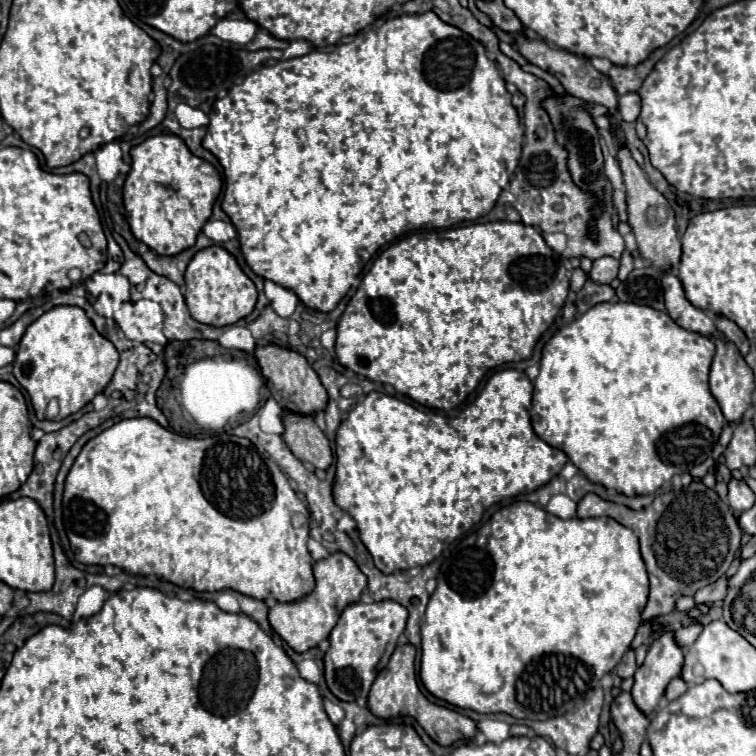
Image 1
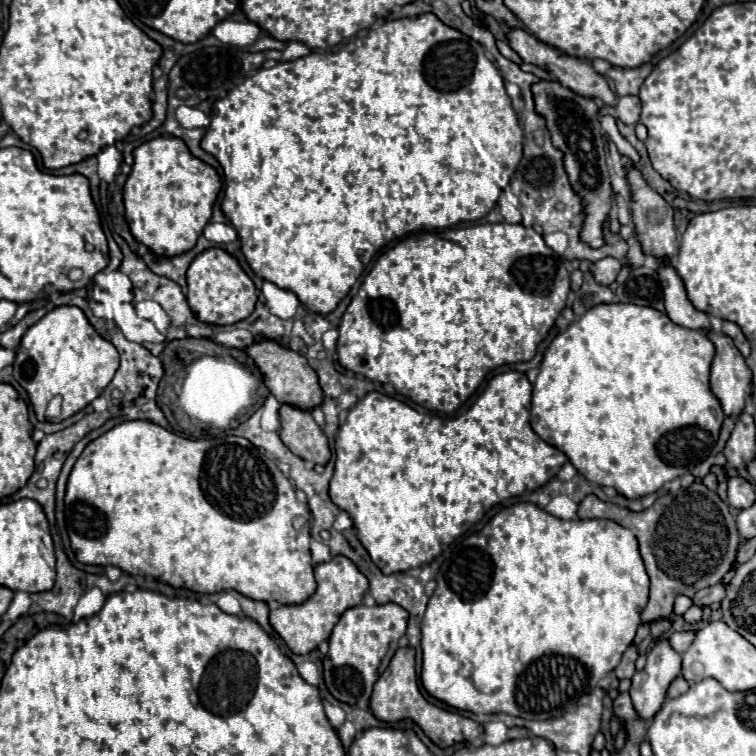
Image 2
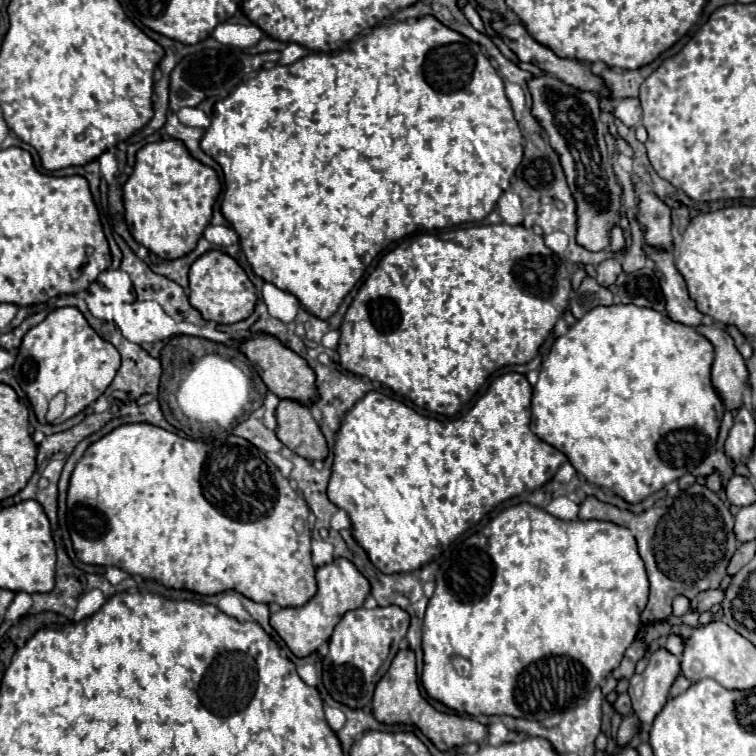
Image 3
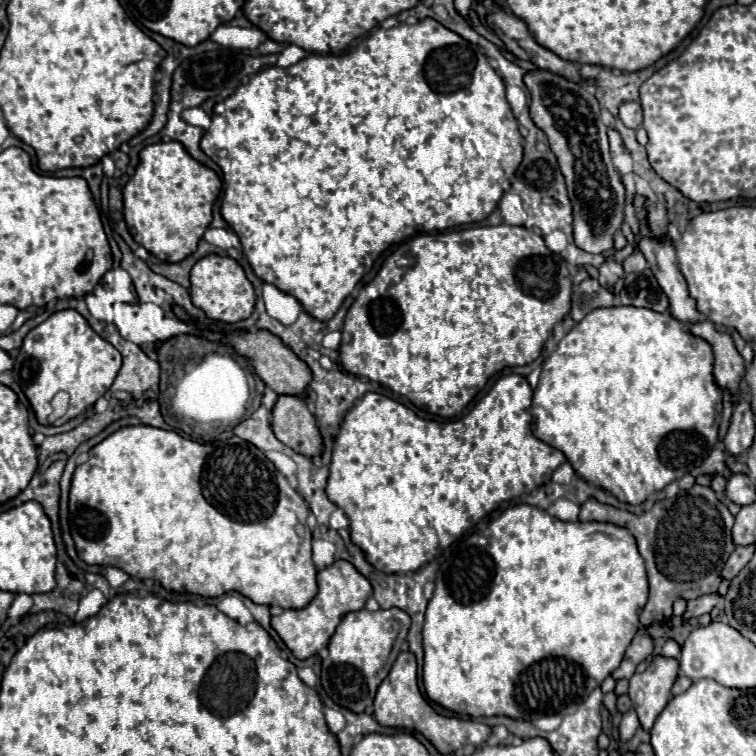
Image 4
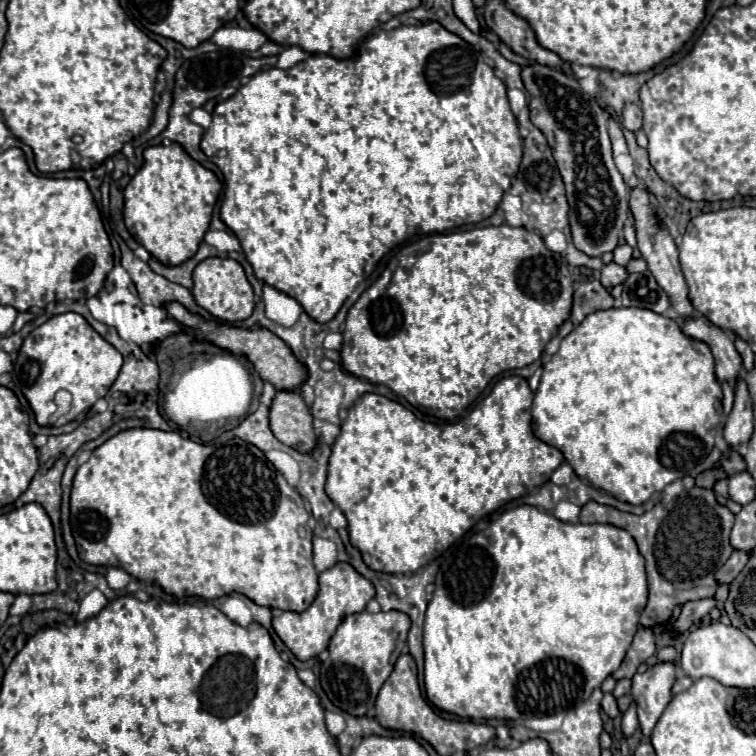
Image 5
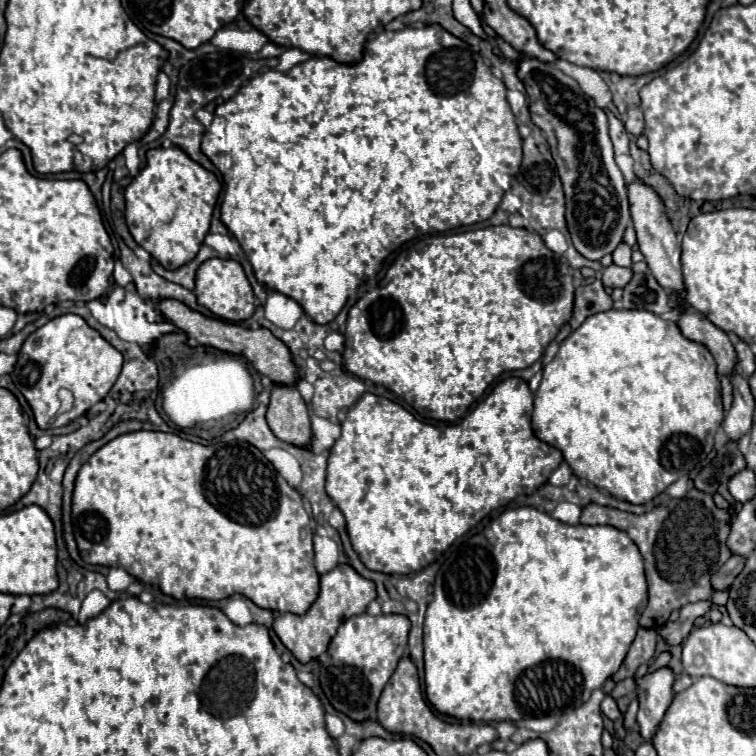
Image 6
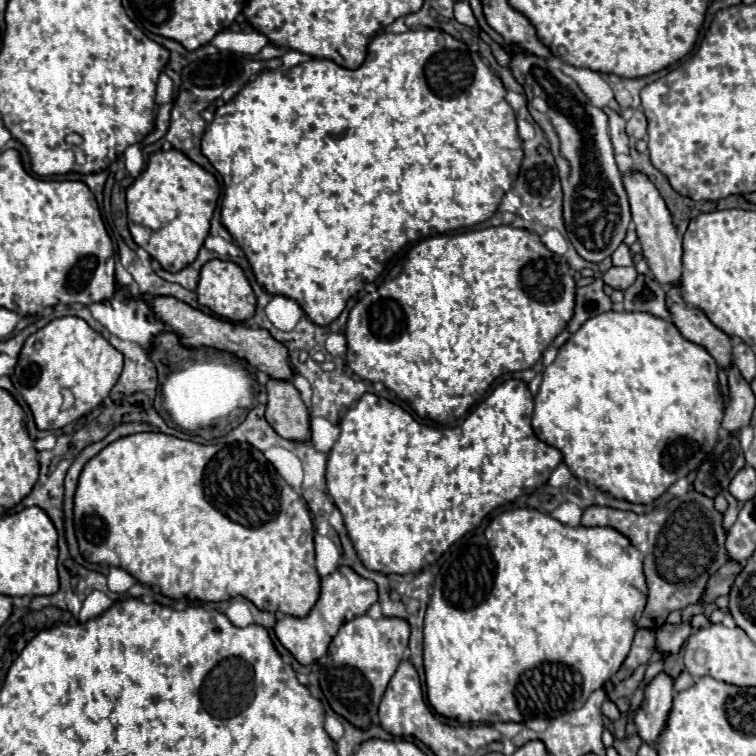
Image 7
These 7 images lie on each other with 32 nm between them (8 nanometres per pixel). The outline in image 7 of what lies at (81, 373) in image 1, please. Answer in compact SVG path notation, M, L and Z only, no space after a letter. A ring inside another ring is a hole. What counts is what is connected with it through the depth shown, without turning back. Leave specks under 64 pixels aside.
M64 316L28 336L12 374L12 384L30 406L38 430L58 430L104 402L122 374L122 364L122 354L82 318ZM62 390L74 394L74 406L68 410L62 410Z

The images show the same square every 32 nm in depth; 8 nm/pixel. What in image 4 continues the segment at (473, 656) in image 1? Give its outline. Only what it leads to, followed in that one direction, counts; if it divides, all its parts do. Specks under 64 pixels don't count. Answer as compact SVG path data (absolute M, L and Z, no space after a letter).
M520 504L504 510L490 526L488 526L488 542L476 542L476 538L468 538L460 544L454 542L444 550L440 570L436 574L436 590L432 600L428 602L426 620L424 620L424 690L426 696L438 706L458 714L458 716L508 716L514 720L534 720L550 714L564 714L582 704L594 688L602 684L606 676L610 676L622 662L626 648L630 646L640 622L638 616L648 600L648 580L644 570L644 558L636 548L634 536L616 524L606 522L562 522L550 516L546 510L540 510L530 504Z

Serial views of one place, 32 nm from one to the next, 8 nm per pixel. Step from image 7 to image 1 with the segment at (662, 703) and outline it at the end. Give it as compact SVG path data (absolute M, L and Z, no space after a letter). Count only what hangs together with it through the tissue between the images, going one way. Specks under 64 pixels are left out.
M662 632L648 648L644 666L640 666L634 674L632 698L644 716L654 712L654 708L664 698L670 680L680 676L682 662L684 654L676 646L672 632Z

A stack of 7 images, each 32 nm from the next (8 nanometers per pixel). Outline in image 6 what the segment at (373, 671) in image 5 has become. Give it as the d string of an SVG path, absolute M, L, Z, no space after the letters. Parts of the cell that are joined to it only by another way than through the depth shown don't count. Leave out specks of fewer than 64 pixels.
M364 612L342 622L328 646L328 662L320 670L320 686L330 704L340 714L346 714L354 722L376 722L376 706L380 694L394 674L400 658L404 656L408 646L408 632L410 622L400 614L370 616Z

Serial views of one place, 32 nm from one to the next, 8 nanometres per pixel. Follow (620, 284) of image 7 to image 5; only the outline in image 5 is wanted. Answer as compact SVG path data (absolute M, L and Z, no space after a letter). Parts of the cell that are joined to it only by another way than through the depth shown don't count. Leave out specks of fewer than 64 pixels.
M610 262L610 264L606 264L606 266L602 268L602 278L600 278L600 282L602 282L604 288L612 288L612 286L624 284L626 280L628 280L628 270L626 270L624 266L618 266L618 264Z

